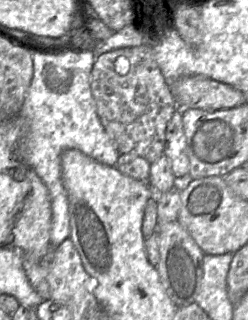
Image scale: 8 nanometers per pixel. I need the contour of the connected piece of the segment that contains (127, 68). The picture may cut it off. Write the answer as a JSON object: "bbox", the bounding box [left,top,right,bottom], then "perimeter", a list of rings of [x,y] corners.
{"bbox":[91,45,176,163],"perimeter":[[[147,45],[119,48],[99,56],[91,72],[97,114],[120,154],[134,153],[148,163],[164,154],[165,132],[176,104]]]}

